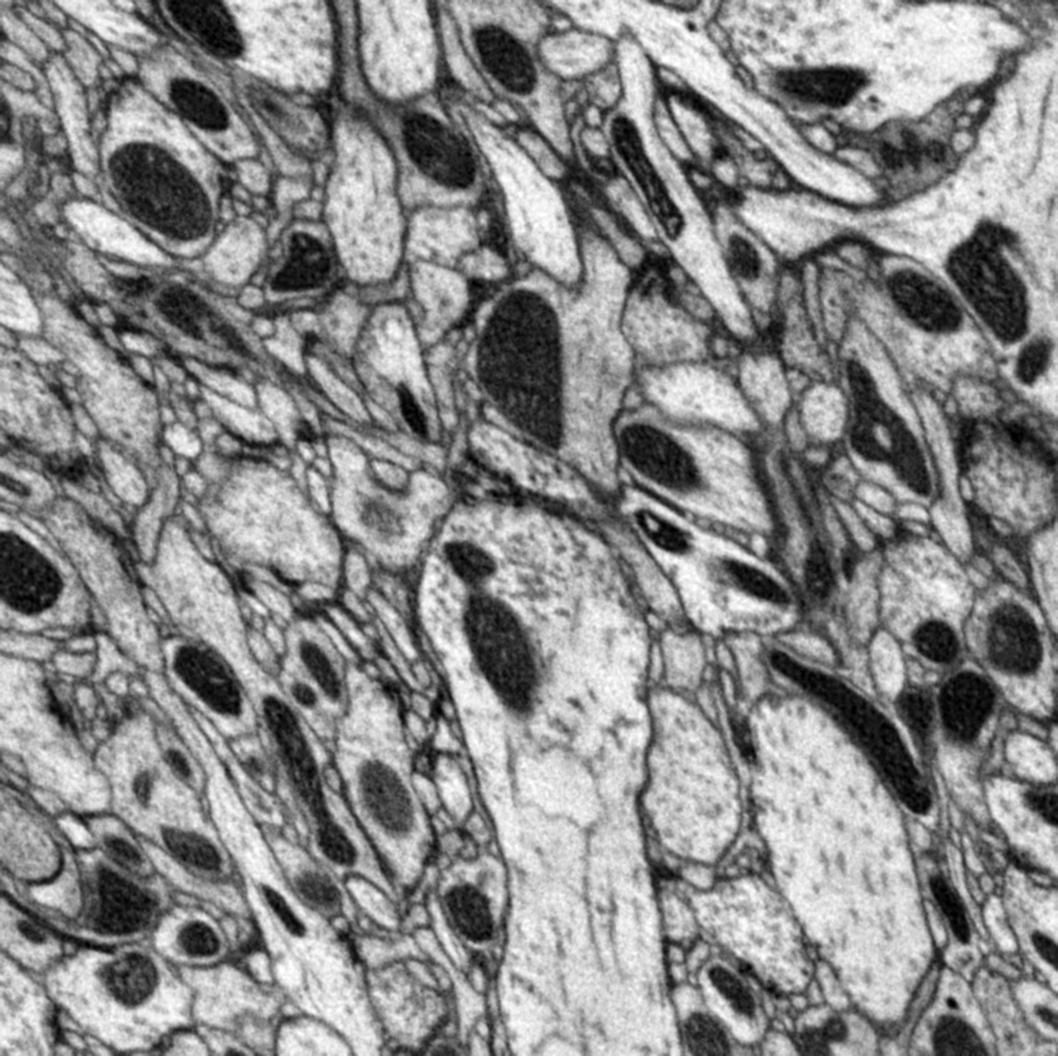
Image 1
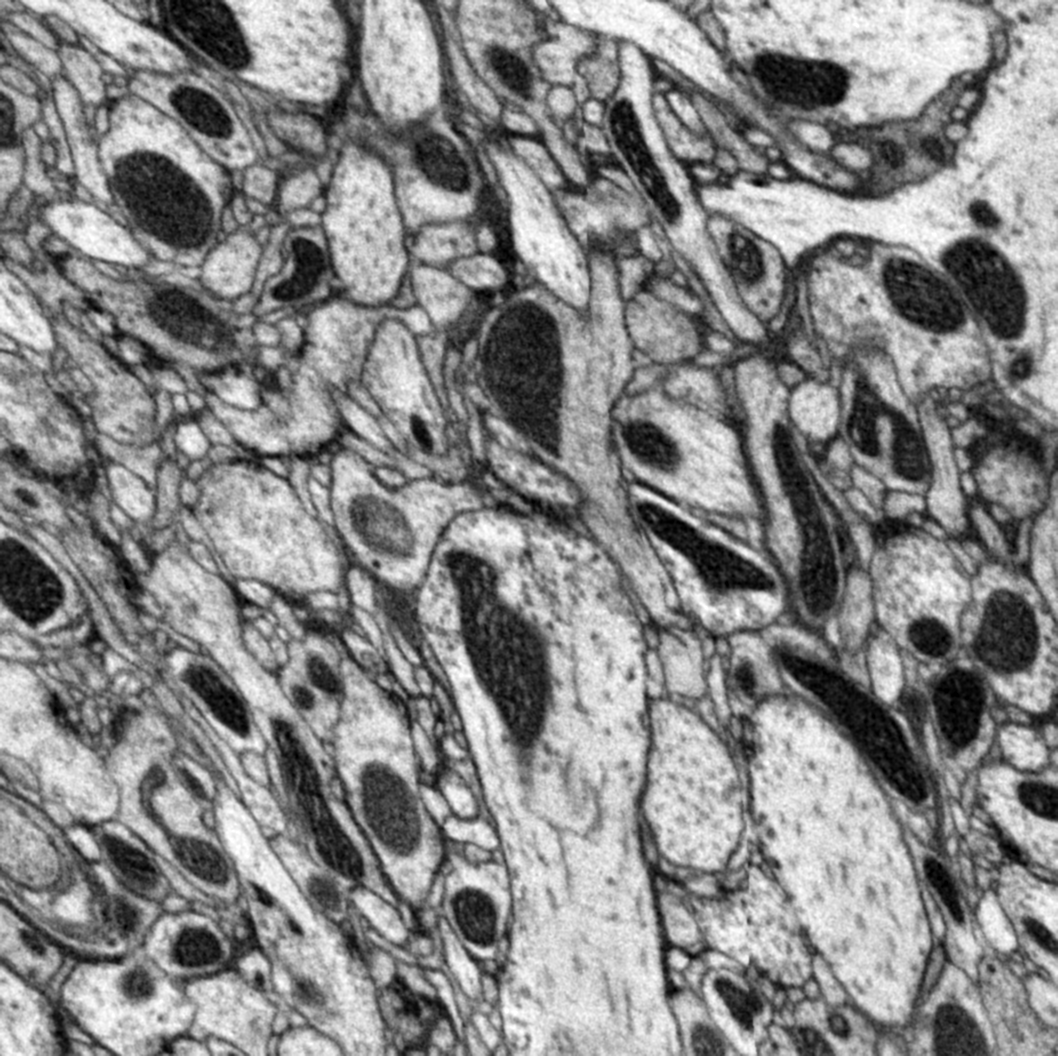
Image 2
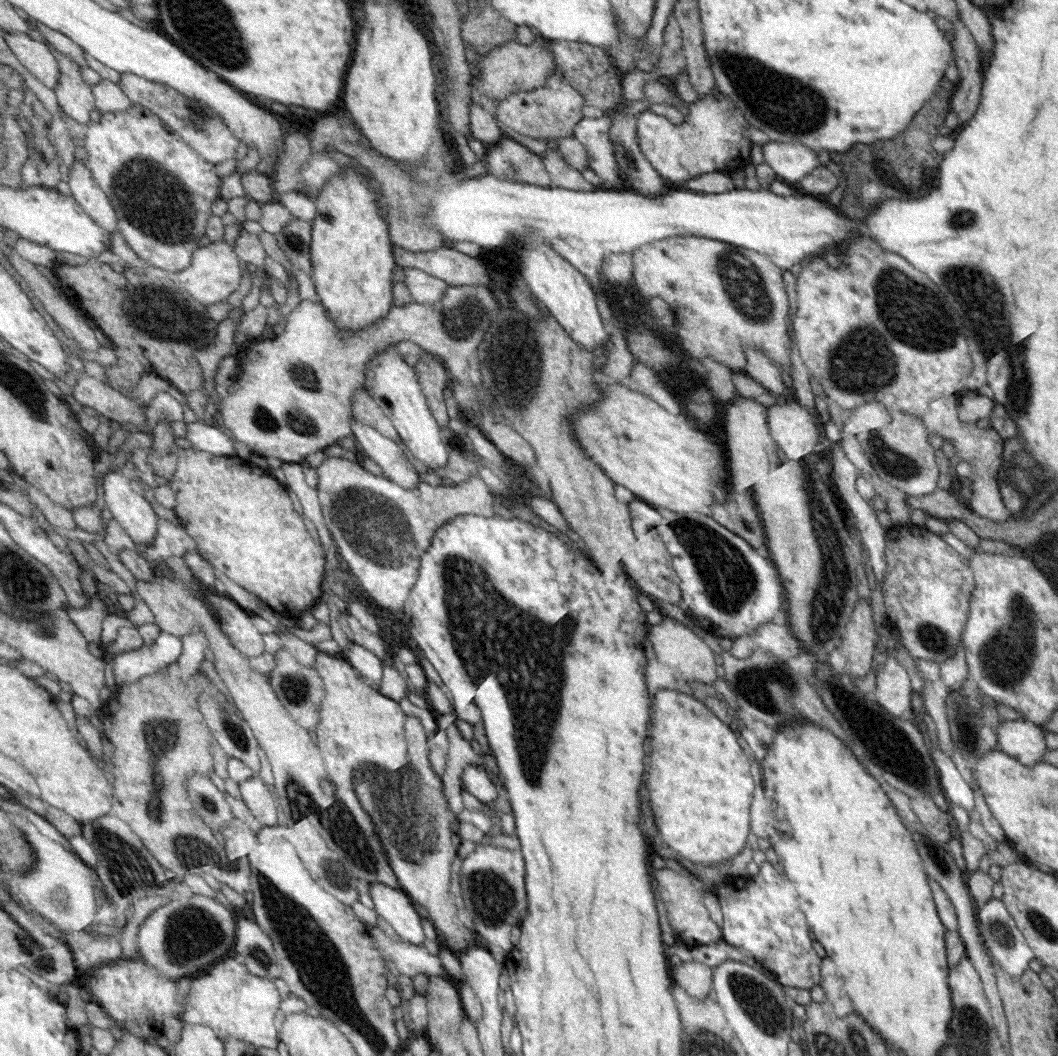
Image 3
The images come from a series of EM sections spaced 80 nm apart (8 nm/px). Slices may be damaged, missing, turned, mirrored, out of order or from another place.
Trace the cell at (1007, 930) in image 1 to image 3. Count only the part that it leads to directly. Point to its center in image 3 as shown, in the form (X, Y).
(997, 929)

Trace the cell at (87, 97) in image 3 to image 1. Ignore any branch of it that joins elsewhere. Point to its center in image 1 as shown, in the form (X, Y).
(85, 58)

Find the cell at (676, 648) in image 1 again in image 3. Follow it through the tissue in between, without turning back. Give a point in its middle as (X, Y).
(690, 659)

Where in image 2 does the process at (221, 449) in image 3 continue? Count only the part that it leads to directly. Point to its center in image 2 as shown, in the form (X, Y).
(190, 437)

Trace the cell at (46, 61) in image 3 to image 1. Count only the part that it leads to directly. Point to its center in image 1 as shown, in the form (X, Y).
(14, 29)

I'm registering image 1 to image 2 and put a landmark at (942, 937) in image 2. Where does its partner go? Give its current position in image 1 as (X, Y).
(944, 944)

